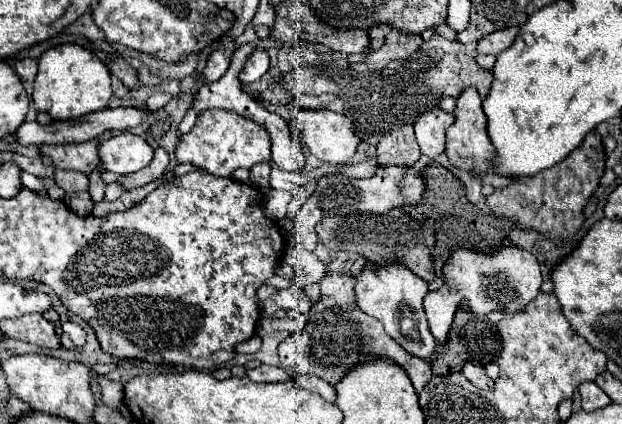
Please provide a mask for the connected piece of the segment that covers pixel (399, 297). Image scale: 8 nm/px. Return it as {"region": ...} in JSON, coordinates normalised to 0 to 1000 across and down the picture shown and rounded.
{"region":[[[641,623],[616,627],[609,637],[584,637],[574,651],[571,670],[571,693],[574,693],[574,717],[587,741],[606,750],[616,769],[619,783],[658,835],[690,849],[693,835],[699,830],[703,802],[690,778],[683,736],[680,736],[680,703],[686,693],[686,665],[658,642],[654,632]]]}

